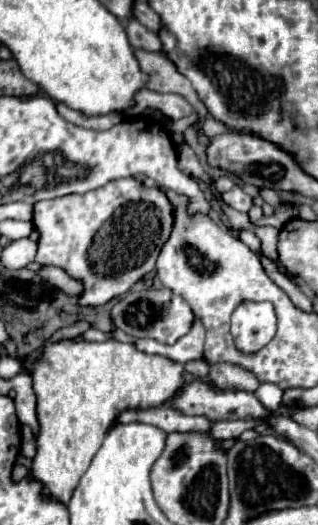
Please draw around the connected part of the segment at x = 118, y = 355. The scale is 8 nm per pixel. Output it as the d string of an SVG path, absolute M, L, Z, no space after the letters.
M113 338L105 342L63 340L57 344L47 344L43 348L43 358L33 366L39 434L35 438L37 454L31 460L29 478L43 486L43 496L51 496L67 504L73 496L73 490L79 484L79 478L89 468L93 456L101 448L101 442L105 440L109 428L115 424L119 414L125 410L157 408L169 402L181 386L183 386L183 364L165 356L143 354L135 350L133 344L123 344Z

